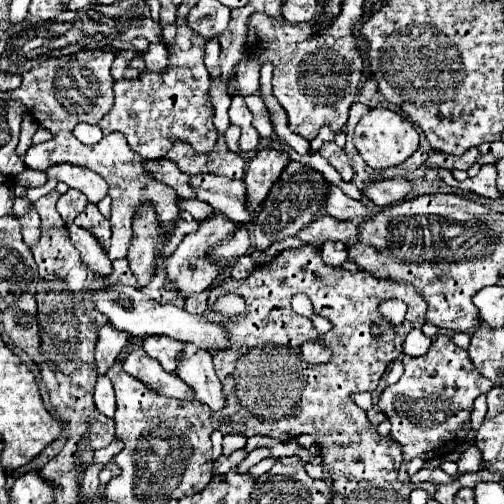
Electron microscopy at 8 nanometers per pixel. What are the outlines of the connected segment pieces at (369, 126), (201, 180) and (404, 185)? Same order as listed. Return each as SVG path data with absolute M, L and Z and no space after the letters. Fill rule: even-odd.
M372 108L358 122L356 132L354 132L354 144L356 144L362 160L370 168L390 168L390 166L402 164L408 156L412 156L418 150L418 132L400 114L396 114L392 110L384 110L384 108Z
M198 174L192 176L188 184L196 190L198 200L208 202L214 210L224 212L234 222L248 224L262 212L262 204L258 206L258 210L248 208L246 184L242 180L232 180L214 174Z
M386 178L386 180L370 184L364 190L364 196L378 206L390 206L390 204L398 204L398 202L406 200L410 190L412 190L410 180L406 180L406 178Z

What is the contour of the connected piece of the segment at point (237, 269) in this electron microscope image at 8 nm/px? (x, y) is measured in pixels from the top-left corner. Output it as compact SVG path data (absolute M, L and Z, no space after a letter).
M246 254L241 256L236 264L232 267L231 278L237 280L247 278L255 267L256 262L251 258L250 255Z

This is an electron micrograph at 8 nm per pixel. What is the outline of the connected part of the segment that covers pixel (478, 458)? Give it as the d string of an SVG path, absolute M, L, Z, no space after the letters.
M470 446L458 460L458 474L466 474L466 472L478 472L484 468L484 460L482 454L476 446Z

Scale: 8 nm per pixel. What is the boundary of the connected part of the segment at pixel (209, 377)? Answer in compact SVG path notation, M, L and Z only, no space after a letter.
M192 344L184 348L184 360L176 372L188 386L194 388L196 398L206 404L212 412L218 412L226 406L226 396L222 392L222 382L218 380L212 364L212 356Z

